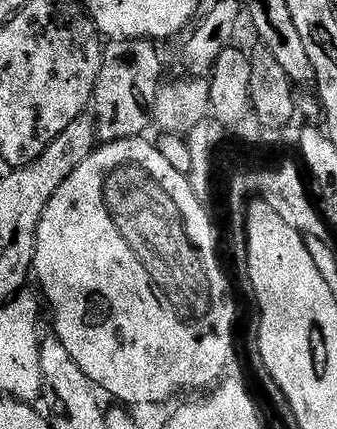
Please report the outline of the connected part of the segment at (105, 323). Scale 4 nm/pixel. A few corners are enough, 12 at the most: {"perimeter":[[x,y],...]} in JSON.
{"perimeter":[[145,137],[53,193],[33,277],[99,391],[213,387],[234,302]]}

